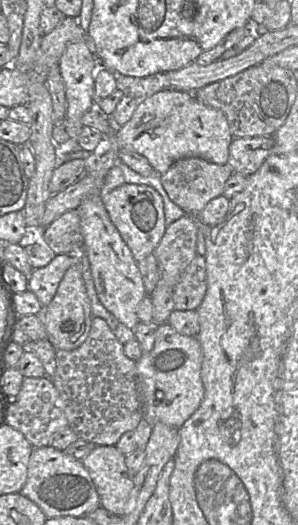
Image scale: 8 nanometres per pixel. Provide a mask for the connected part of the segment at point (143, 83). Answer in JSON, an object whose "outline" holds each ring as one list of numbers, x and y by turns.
{"outline":[[118,71,112,73,117,89,137,100,143,100,163,89,174,89,170,88,166,73,155,73,147,77,125,76]]}

